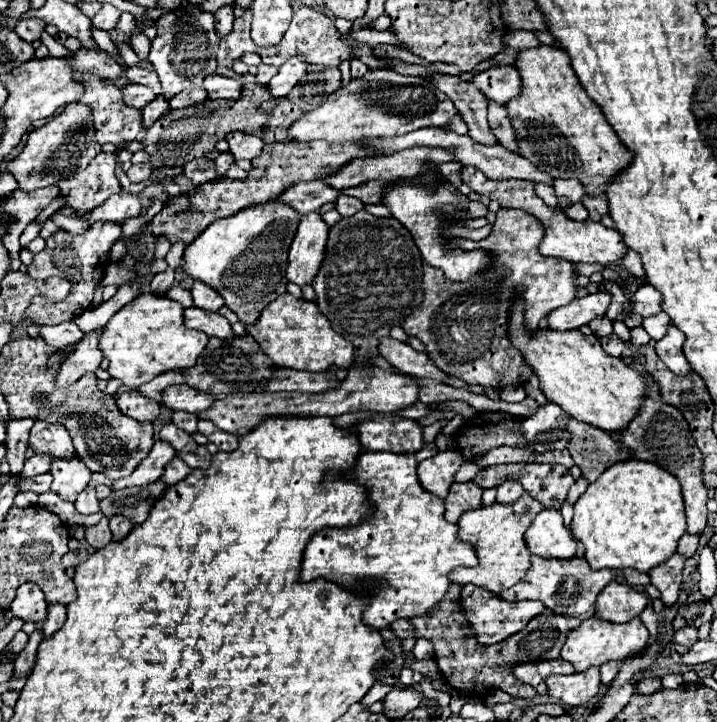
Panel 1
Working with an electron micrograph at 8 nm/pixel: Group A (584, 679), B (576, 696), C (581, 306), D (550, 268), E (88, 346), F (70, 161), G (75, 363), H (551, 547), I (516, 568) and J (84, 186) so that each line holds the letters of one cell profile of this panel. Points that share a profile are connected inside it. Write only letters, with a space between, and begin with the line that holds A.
A B
C
D
E G
F
H
I
J

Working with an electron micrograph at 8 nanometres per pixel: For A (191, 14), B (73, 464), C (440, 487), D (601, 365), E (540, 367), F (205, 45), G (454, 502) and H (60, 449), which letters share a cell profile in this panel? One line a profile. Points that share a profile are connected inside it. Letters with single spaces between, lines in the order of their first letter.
A F
B
C
D E
G
H

